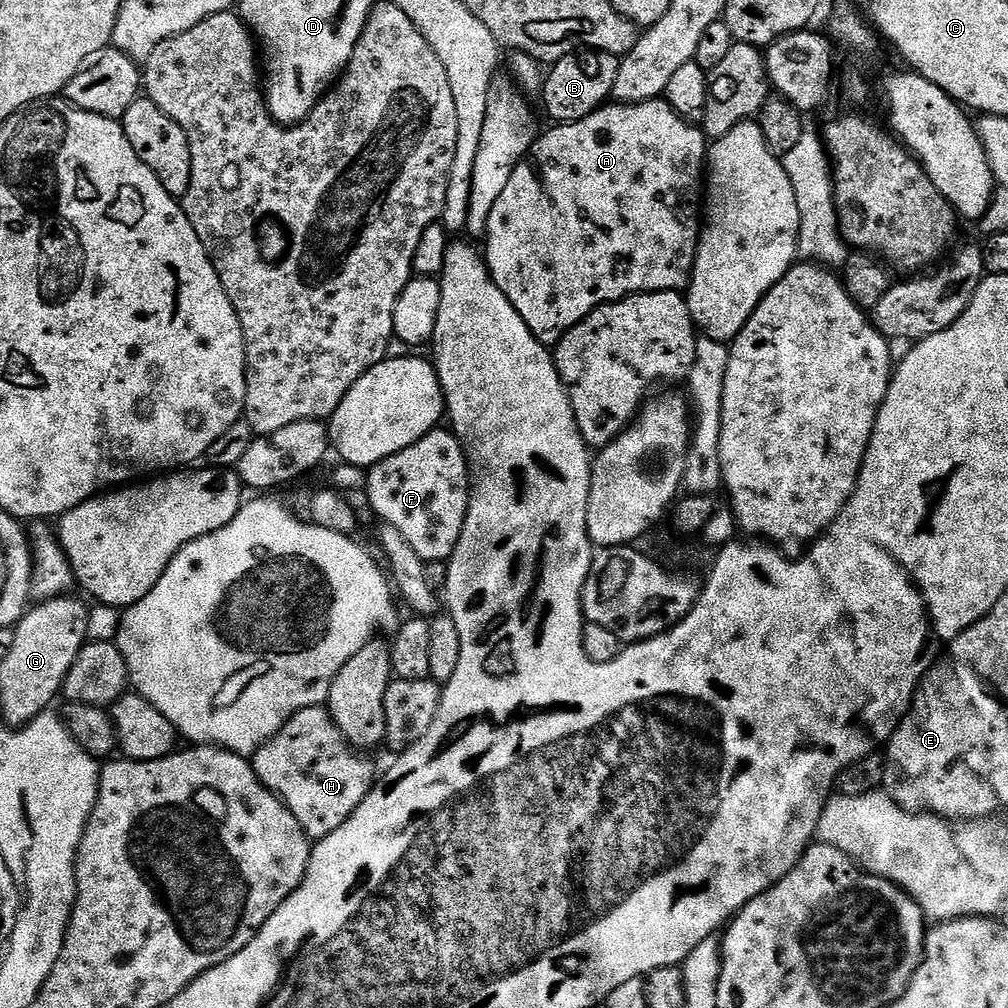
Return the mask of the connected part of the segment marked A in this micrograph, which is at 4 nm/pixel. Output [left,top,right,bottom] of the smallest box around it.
[482,98,706,346]

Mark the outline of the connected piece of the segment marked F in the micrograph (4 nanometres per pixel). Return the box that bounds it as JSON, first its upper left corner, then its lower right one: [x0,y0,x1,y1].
[366,431,470,561]

